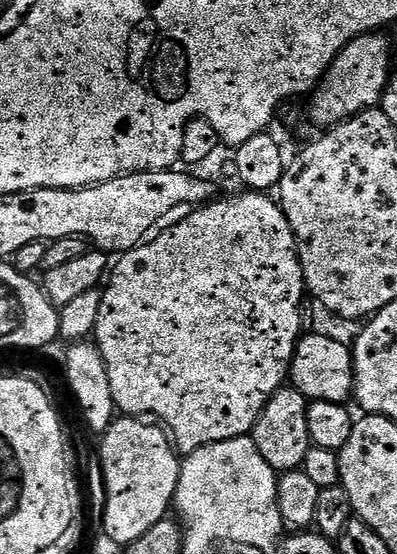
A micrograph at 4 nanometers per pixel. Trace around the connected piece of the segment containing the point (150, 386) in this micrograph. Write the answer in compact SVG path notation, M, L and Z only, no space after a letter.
M240 190L237 196L228 196L225 200L217 198L189 212L192 213L185 220L178 221L161 236L153 235L139 248L131 248L129 252L123 253L117 259L120 260L117 264L115 261L114 271L107 281L108 288L106 284L103 289L102 310L98 310L98 322L94 333L94 343L106 362L106 374L110 374L110 394L114 394L117 409L128 418L155 418L170 433L170 439L181 457L189 456L202 446L226 442L230 438L251 433L268 399L279 388L285 387L289 379L296 341L302 335L300 303L303 302L304 296L306 300L304 275L300 256L296 252L294 230L290 230L286 214L271 195Z

